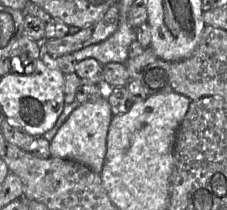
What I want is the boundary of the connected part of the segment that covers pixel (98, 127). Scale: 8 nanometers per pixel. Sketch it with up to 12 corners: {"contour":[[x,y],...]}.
{"contour":[[106,98],[78,106],[52,157],[101,174],[113,118]]}

